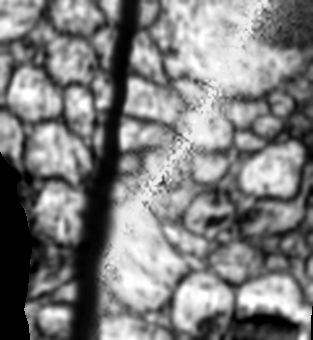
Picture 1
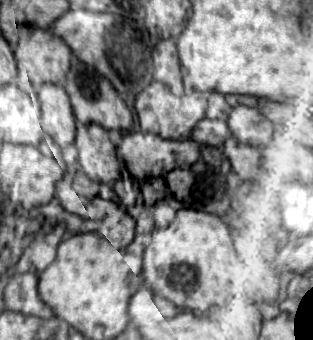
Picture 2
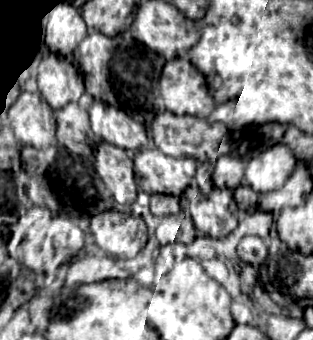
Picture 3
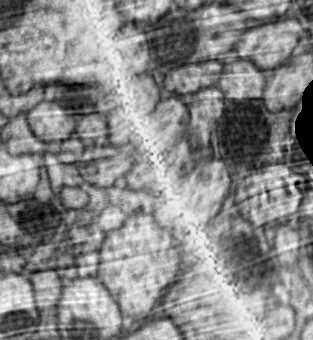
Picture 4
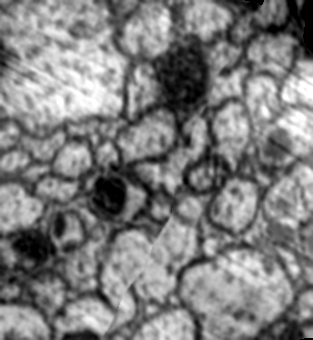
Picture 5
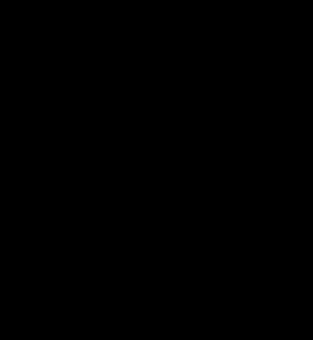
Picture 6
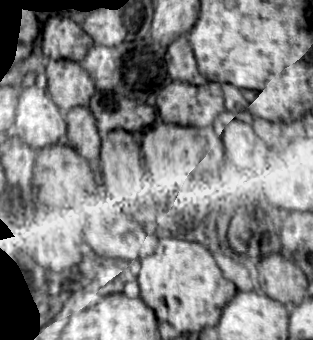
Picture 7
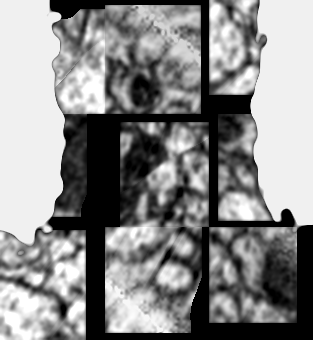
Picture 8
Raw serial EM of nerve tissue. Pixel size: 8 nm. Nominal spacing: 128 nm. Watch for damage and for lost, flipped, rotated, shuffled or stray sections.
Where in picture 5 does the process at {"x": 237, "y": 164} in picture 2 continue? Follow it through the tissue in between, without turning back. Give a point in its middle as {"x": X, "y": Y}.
{"x": 48, "y": 187}

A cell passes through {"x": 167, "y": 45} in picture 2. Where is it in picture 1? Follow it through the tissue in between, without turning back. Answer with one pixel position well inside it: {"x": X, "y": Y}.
{"x": 144, "y": 59}

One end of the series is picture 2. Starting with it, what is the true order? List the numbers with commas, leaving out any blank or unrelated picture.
2, 7, 1, 5, 8, 3, 4

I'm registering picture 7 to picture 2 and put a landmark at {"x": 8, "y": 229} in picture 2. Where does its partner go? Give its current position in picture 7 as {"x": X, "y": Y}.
{"x": 40, "y": 289}

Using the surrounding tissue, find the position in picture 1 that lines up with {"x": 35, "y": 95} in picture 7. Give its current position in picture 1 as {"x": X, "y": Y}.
{"x": 32, "y": 67}

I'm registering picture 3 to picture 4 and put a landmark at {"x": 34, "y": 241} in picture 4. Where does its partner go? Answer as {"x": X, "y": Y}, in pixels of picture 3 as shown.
{"x": 286, "y": 296}

